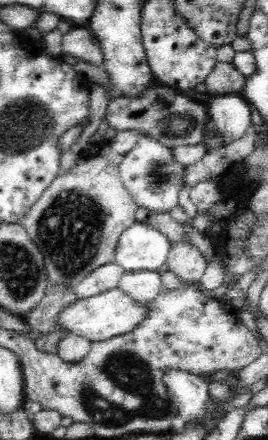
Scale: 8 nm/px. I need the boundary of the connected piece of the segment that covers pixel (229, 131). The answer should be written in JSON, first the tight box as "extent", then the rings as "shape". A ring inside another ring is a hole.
{"extent":[206,94,252,145],"shape":[[[243,94],[213,96],[206,105],[210,118],[210,127],[215,130],[215,134],[222,137],[222,141],[224,141],[226,145],[241,139],[252,127],[249,103]]]}

